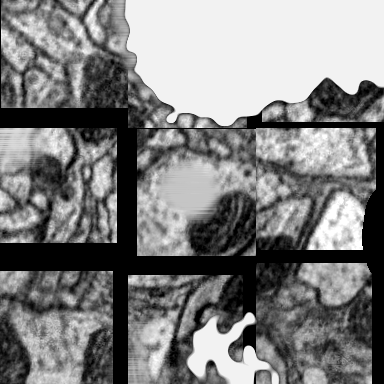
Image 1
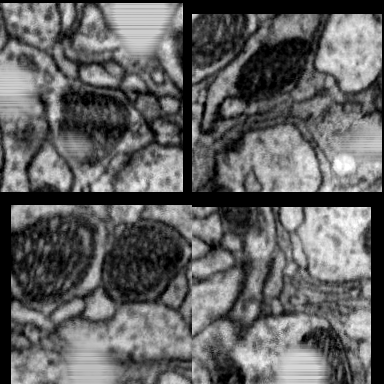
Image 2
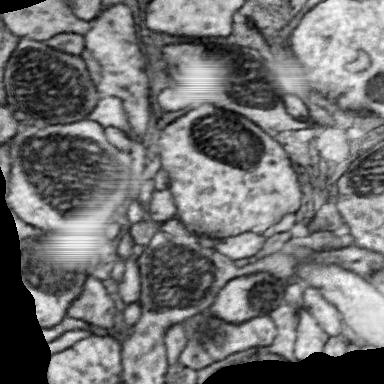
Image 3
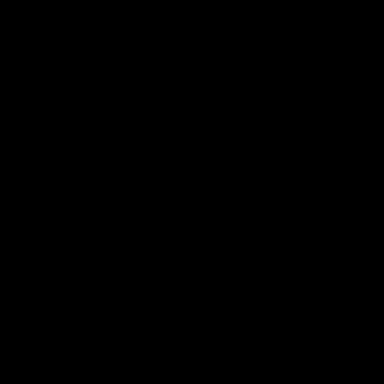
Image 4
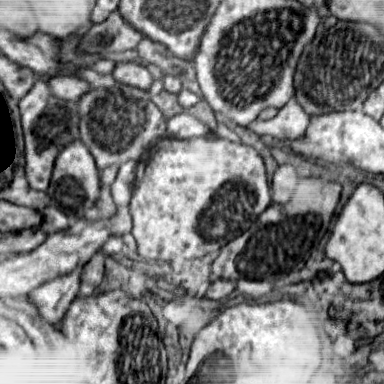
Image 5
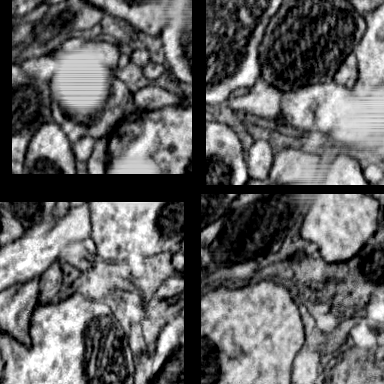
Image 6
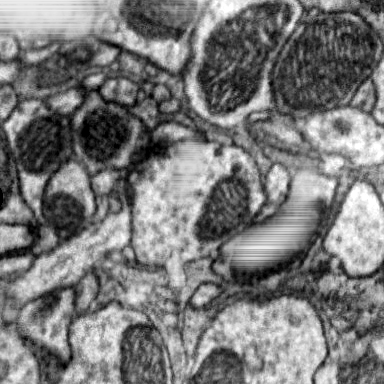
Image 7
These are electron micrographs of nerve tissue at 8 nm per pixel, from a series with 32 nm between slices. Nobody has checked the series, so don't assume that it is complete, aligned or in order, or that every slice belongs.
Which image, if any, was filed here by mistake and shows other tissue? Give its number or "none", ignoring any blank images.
none

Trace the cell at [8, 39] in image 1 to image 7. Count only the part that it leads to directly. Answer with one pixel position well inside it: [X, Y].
[1, 99]

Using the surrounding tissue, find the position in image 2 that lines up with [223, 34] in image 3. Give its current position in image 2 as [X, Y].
[318, 62]

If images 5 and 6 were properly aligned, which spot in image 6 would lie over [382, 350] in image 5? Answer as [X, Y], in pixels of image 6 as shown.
[364, 326]

